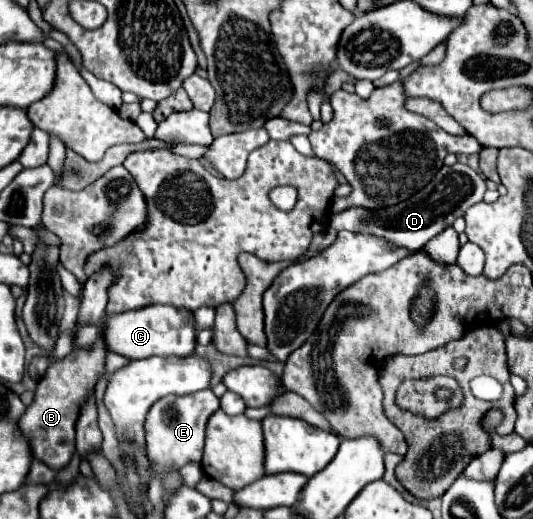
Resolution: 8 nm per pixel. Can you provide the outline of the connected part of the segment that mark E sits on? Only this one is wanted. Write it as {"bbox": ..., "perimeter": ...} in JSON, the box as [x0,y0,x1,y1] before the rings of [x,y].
{"bbox":[146,389,220,473],"perimeter":[[[204,389],[184,397],[166,397],[154,403],[146,415],[146,445],[152,467],[156,473],[178,469],[190,461],[202,459],[204,449],[204,429],[208,417],[220,409],[220,399],[212,389]]]}

